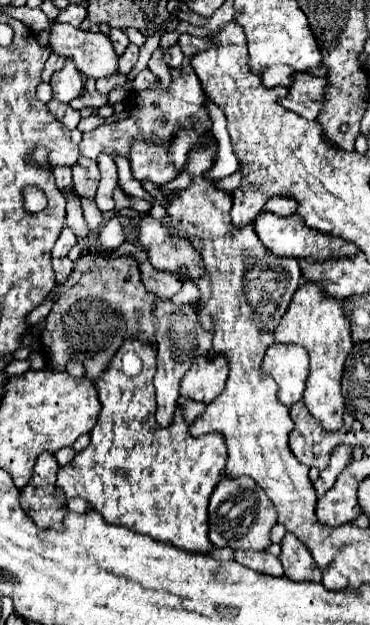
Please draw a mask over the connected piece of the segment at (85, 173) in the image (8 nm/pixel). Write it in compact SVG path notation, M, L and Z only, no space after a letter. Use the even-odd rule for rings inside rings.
M79 158L77 164L71 166L73 172L73 184L75 184L75 192L81 198L95 198L97 186L99 186L99 168L97 162L89 160L89 158Z

